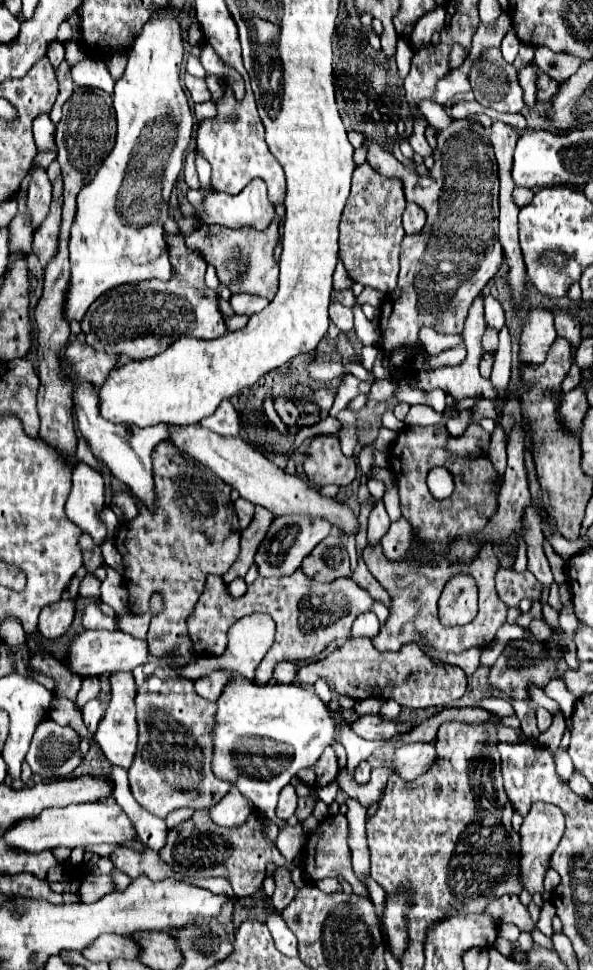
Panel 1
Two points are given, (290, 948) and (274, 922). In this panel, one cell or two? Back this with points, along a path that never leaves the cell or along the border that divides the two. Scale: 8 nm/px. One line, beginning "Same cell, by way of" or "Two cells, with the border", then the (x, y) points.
Same cell, by way of (287, 949)

